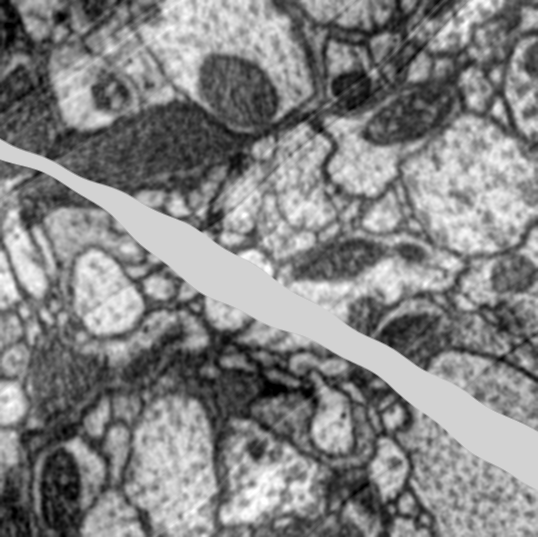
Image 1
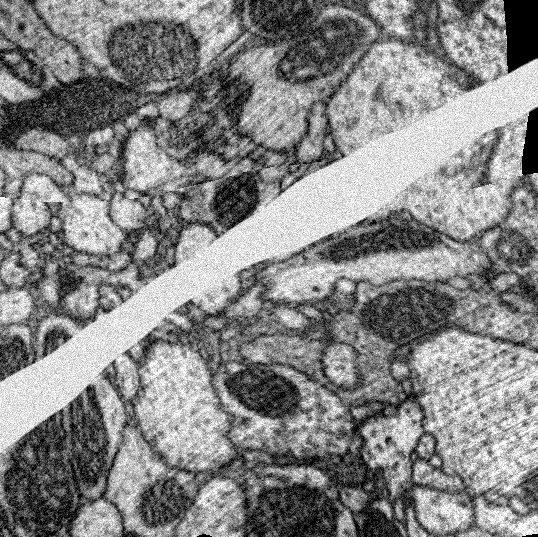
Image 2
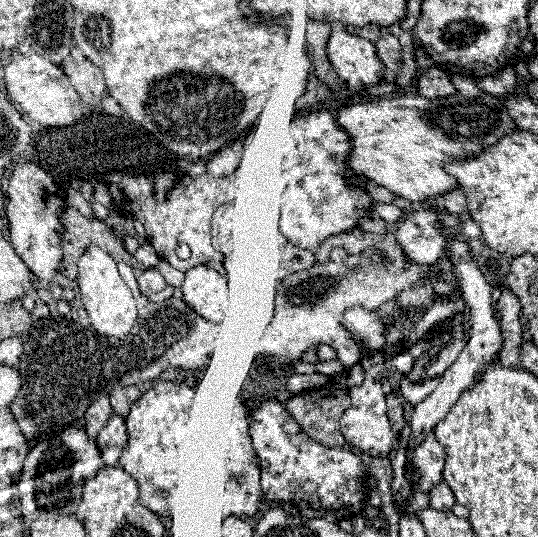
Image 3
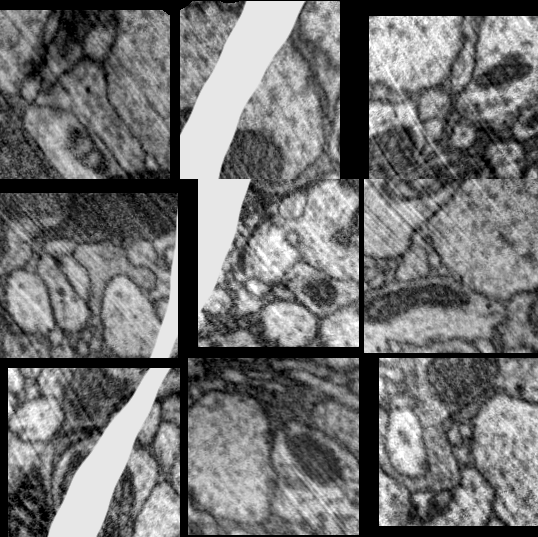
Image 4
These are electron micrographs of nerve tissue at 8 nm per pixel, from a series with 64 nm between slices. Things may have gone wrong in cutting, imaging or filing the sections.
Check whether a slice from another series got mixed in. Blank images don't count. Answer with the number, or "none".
none

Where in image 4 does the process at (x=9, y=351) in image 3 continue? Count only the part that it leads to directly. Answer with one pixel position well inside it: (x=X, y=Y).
(x=55, y=379)

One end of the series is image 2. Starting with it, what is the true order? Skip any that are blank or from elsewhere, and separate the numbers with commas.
2, 4, 1, 3

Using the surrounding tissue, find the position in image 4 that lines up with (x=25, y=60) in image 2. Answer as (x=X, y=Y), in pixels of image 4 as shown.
(x=94, y=149)

